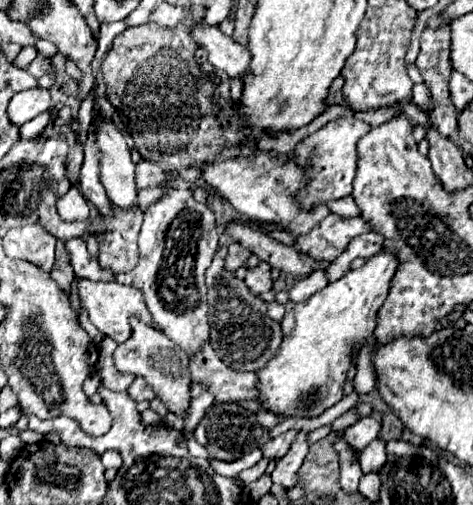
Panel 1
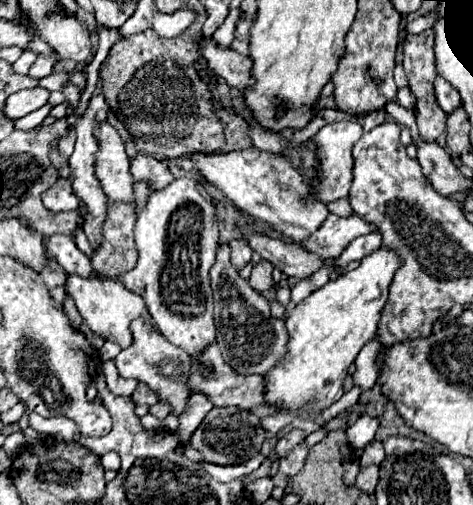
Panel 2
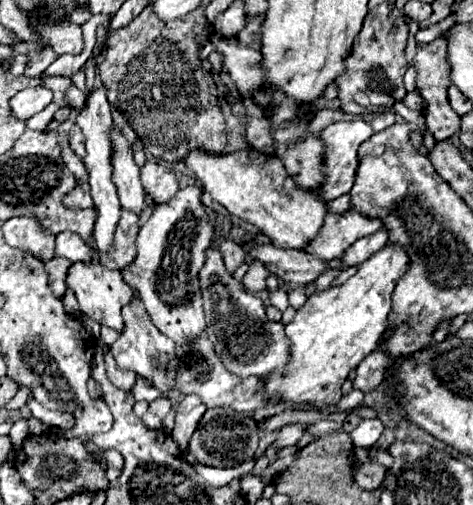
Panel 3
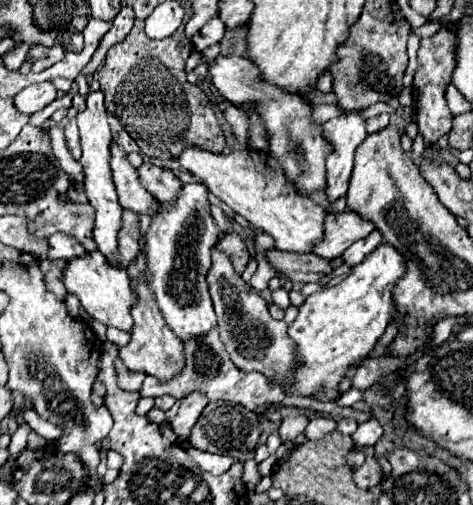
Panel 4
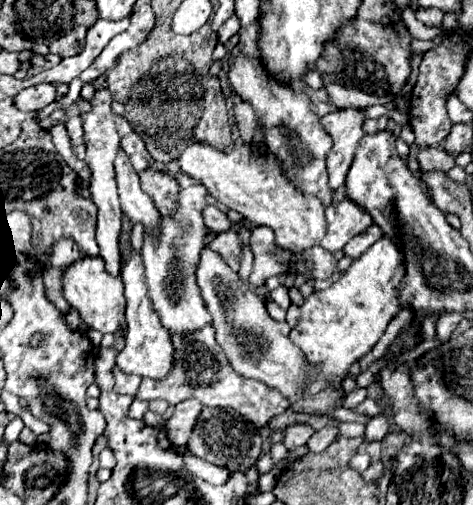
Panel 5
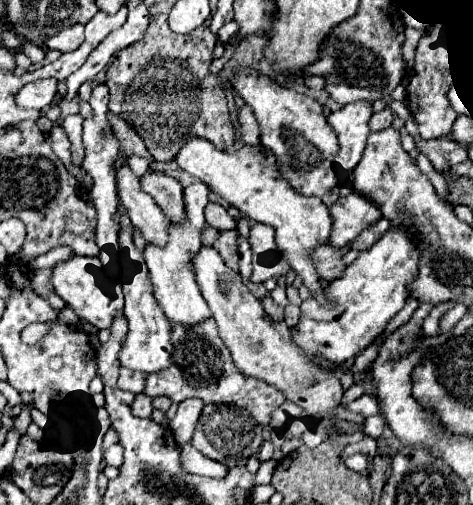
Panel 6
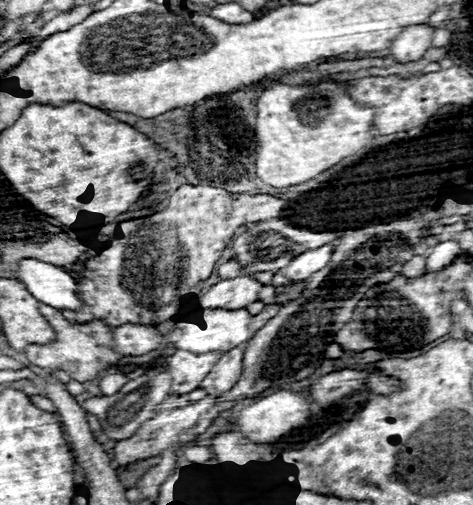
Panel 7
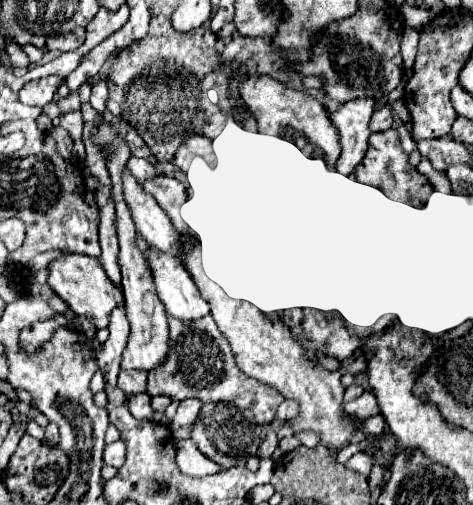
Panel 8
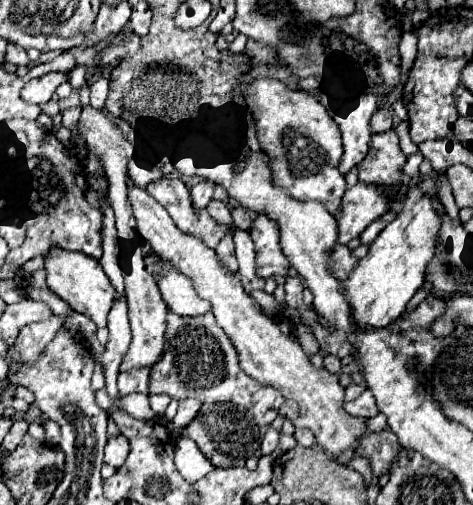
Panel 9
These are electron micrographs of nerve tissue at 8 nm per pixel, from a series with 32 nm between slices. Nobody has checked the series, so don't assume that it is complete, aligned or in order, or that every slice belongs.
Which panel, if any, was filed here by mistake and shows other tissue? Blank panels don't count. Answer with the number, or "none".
7

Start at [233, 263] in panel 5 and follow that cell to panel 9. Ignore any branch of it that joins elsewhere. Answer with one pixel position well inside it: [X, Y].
[226, 251]

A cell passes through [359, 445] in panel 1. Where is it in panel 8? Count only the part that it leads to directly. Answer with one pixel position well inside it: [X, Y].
[375, 426]

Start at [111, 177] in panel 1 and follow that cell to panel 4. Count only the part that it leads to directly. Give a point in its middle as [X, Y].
[134, 197]

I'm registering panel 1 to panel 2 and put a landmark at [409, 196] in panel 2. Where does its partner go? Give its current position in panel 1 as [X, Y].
[417, 195]

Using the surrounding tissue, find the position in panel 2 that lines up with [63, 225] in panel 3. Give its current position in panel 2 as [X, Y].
[48, 227]

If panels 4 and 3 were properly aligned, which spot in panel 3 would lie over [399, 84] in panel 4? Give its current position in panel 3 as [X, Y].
[401, 88]

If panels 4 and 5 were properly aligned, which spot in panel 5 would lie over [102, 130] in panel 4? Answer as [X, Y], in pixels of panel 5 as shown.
[107, 130]

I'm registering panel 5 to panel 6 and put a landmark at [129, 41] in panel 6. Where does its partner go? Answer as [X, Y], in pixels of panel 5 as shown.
[134, 45]

